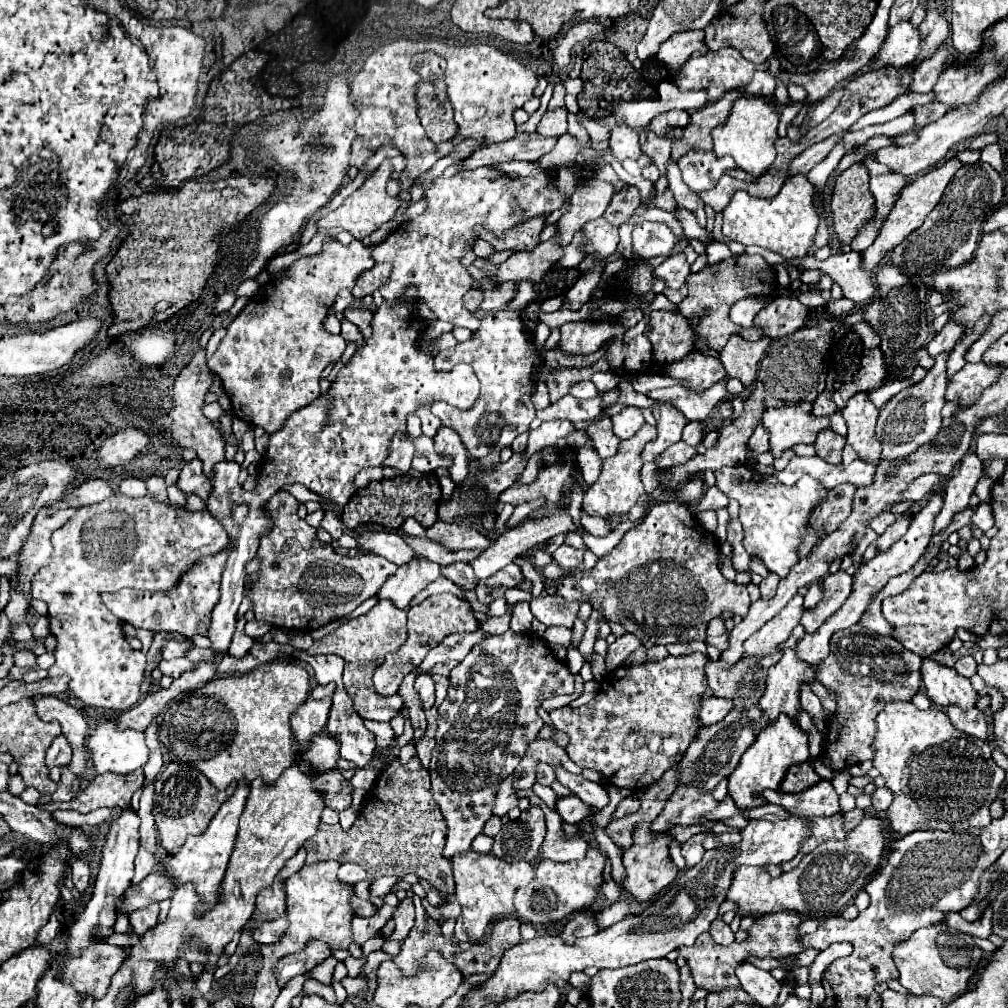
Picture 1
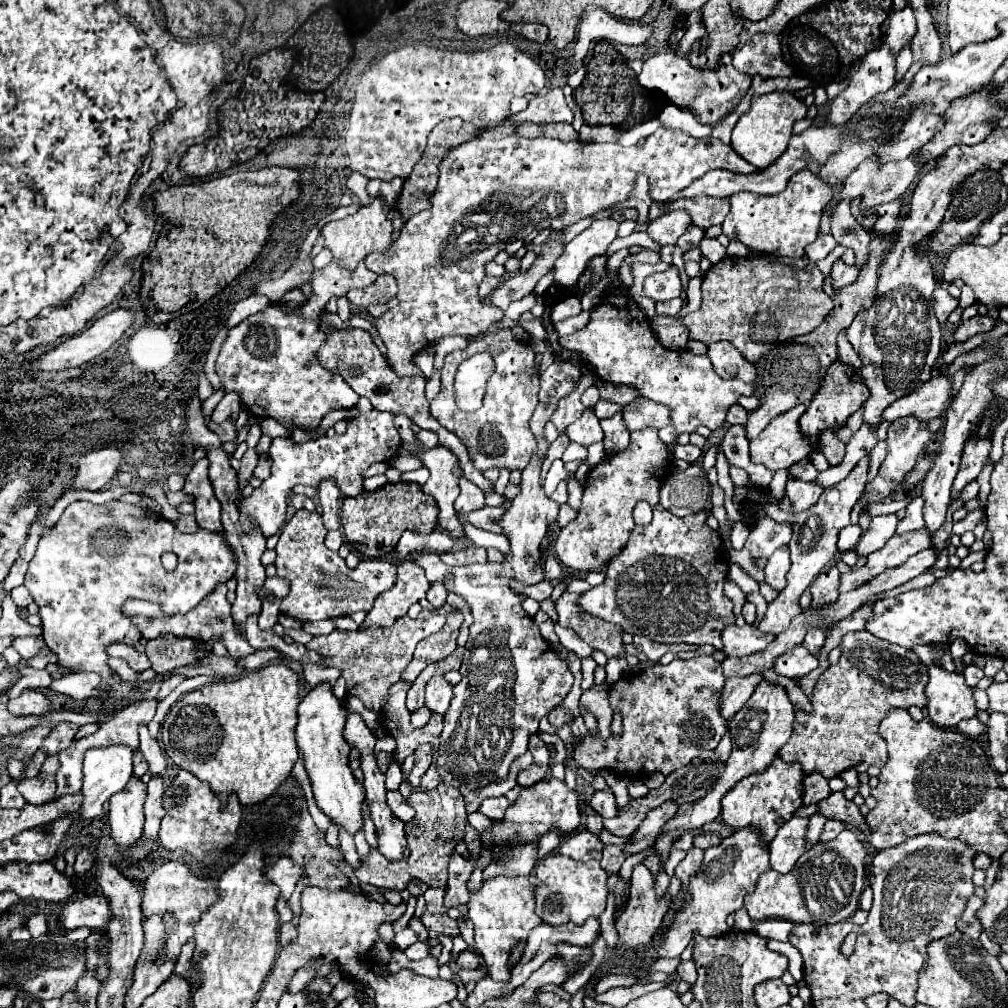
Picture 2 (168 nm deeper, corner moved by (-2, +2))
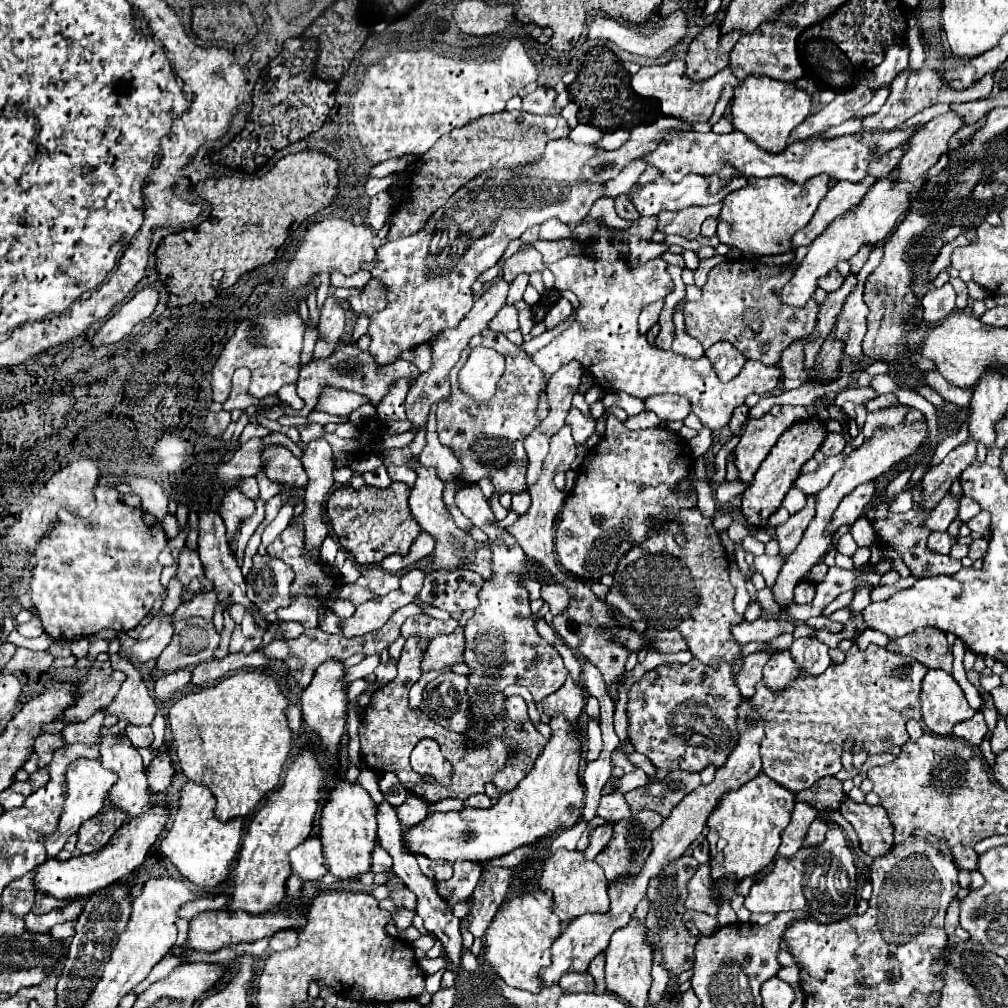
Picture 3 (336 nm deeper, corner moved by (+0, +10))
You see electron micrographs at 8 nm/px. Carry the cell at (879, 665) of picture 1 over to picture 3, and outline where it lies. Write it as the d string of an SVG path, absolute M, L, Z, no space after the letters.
M854 642L846 652L846 660L842 664L830 664L826 672L820 676L798 674L784 690L770 690L764 680L758 682L756 694L750 698L752 706L758 708L760 718L766 718L766 736L762 740L762 772L776 780L780 786L786 786L792 792L800 792L810 788L818 778L836 776L842 768L840 756L844 752L844 742L848 736L854 738L852 754L864 750L868 756L872 754L900 754L902 744L908 740L906 720L920 720L920 684L926 676L928 668L916 662L914 658L890 652L884 646L870 644L866 650L860 650Z

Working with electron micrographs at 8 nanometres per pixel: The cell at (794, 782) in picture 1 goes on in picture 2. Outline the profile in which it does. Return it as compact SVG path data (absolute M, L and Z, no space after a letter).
M808 774L804 776L804 804L818 804L820 800L828 798L830 788L828 788L828 780L820 774Z

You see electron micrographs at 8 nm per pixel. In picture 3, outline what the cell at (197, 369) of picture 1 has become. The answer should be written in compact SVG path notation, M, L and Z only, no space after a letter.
M238 486L230 488L220 504L220 516L224 518L226 530L228 530L228 540L230 544L234 544L234 536L240 530L242 522L254 514L254 500L250 500L248 496L244 496Z

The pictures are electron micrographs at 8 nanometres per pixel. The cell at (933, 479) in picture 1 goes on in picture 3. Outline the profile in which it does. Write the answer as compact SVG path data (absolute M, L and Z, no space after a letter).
M790 488L788 490L788 494L786 494L786 498L782 500L782 506L790 512L790 514L794 514L794 512L798 512L798 510L802 510L804 506L806 506L806 500L808 500L808 496L800 490L800 488Z

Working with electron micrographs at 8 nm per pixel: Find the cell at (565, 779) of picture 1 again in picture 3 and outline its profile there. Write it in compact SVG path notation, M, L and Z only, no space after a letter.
M610 792L610 794L604 794L600 798L600 806L598 806L598 812L596 814L600 818L604 818L604 820L618 822L618 820L630 816L630 808L624 802L624 796L620 792Z

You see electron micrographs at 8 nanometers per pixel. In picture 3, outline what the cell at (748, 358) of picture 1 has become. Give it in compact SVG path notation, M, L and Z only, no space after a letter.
M724 340L712 344L708 350L704 350L704 356L712 362L712 366L722 382L732 380L746 362L746 358L730 342L724 342Z

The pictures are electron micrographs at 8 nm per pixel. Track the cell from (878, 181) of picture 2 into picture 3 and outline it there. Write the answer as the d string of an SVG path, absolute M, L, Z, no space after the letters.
M864 176L860 182L850 184L850 182L838 182L830 188L830 192L822 198L814 218L810 220L810 226L806 226L804 230L800 230L798 234L794 234L794 242L796 248L798 246L808 246L810 242L814 242L814 238L818 234L822 234L822 230L826 230L826 226L838 216L844 214L846 210L850 210L850 206L856 206L868 192L868 188L874 184L874 176Z

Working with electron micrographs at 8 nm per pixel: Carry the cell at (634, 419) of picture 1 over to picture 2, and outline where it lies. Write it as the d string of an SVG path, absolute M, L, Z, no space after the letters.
M636 398L634 402L624 406L624 422L630 430L640 430L640 428L664 428L670 426L670 410L668 406L660 406L658 402L648 402L646 398Z

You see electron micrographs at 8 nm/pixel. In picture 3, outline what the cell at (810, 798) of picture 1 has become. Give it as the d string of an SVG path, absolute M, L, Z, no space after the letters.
M848 796L840 804L840 814L854 826L858 838L860 838L860 850L868 856L876 858L878 854L886 854L890 850L892 842L892 826L886 810L870 804L858 804L850 800Z

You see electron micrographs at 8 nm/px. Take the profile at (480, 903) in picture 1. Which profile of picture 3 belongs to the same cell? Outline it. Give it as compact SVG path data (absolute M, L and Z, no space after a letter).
M540 888L534 892L524 890L500 904L484 932L482 958L508 986L536 994L542 988L538 982L538 970L550 964L550 946L560 932L560 918L550 910L550 894Z

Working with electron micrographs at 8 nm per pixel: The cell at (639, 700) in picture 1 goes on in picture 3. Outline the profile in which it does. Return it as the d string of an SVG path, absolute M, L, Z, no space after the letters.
M692 658L688 664L662 664L646 672L638 682L628 690L628 740L634 744L634 750L644 754L660 770L690 770L700 772L708 764L720 766L734 742L738 740L736 732L736 706L742 700L738 686L732 676L732 666L724 658L714 658L712 666Z

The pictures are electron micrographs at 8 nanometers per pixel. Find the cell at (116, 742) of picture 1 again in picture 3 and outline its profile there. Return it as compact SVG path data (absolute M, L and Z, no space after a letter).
M78 758L76 762L72 762L68 766L68 772L66 772L68 794L66 794L64 812L62 812L62 818L60 818L60 824L58 824L58 832L54 832L50 838L46 838L48 858L56 858L56 854L62 850L62 846L66 844L66 840L72 834L78 832L78 828L82 826L82 822L86 822L88 818L96 816L104 808L104 800L108 798L108 792L116 784L116 780L118 780L118 774L114 774L112 770L106 770L100 760Z

